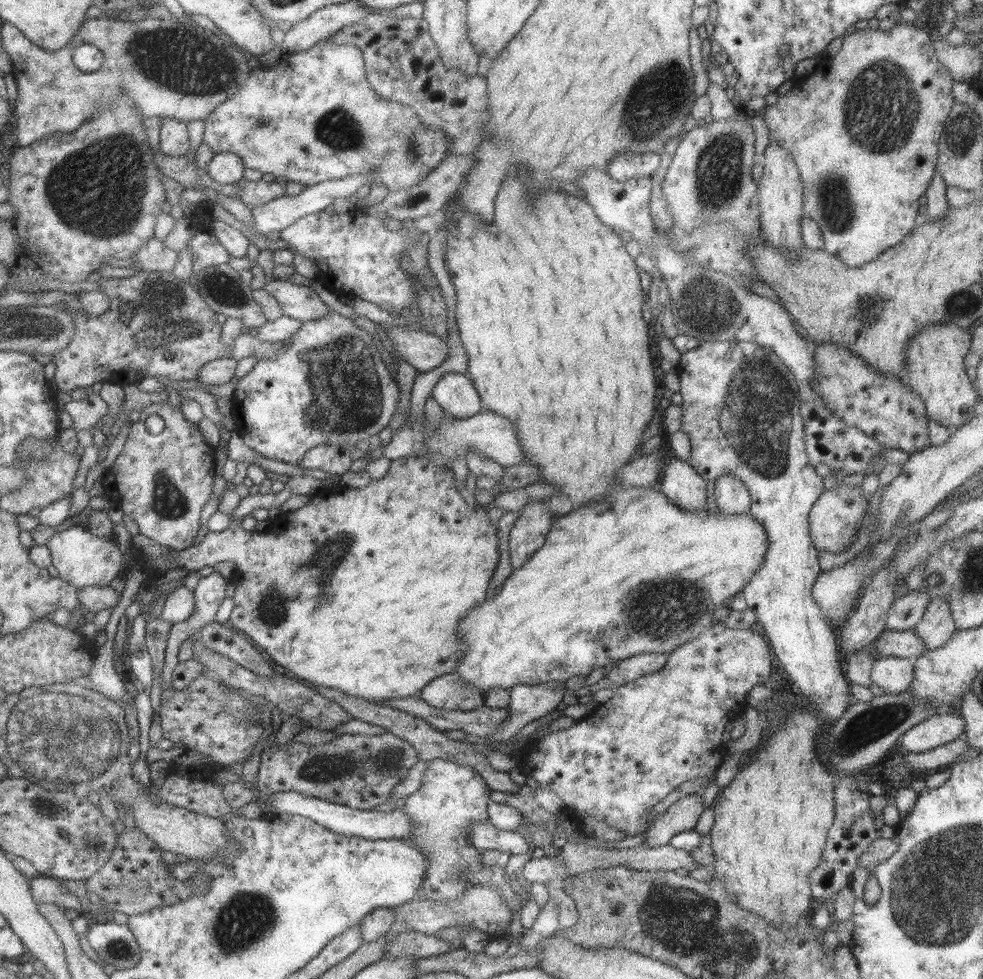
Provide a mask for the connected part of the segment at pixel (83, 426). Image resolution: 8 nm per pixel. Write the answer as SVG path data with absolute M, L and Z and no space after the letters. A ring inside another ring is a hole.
M98 393L88 395L80 401L68 402L65 407L65 412L72 417L72 429L76 433L99 427L98 422L108 414L108 405Z

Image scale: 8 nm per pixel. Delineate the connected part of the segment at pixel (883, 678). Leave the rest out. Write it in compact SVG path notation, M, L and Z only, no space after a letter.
M899 656L878 657L874 663L871 679L884 688L886 694L900 694L911 688L914 678L914 665Z

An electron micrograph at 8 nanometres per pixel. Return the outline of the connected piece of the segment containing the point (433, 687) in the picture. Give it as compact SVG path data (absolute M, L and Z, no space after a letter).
M456 671L431 680L421 692L424 701L439 709L469 711L485 705L485 696L482 692L476 688L476 685L465 683Z

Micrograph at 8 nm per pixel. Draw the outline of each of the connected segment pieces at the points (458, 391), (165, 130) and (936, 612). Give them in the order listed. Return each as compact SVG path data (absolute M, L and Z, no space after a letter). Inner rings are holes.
M447 372L434 385L431 396L444 409L446 416L466 419L481 412L480 395L468 374Z
M162 117L160 125L160 148L165 155L182 156L190 150L187 121Z
M944 597L930 600L922 620L913 631L922 639L926 650L944 646L957 631L948 601Z

